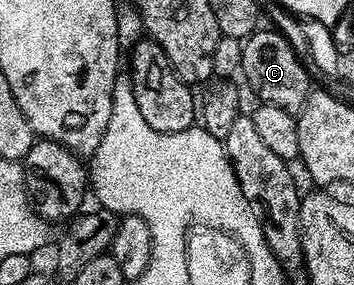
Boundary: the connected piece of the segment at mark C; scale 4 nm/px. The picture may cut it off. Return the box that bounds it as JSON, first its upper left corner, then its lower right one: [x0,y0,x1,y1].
[240,30,311,114]

